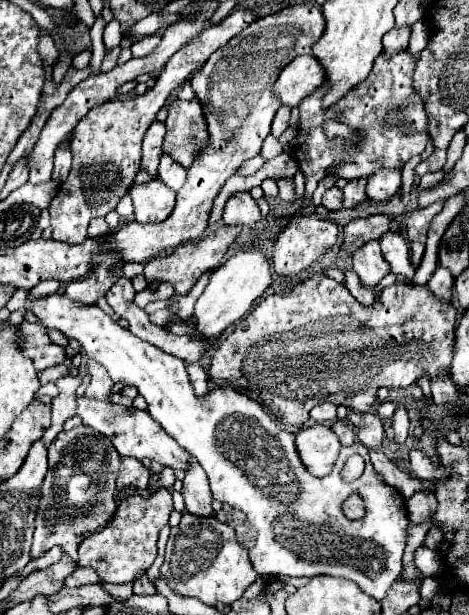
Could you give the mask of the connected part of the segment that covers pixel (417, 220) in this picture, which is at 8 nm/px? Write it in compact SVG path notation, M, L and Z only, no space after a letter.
M438 200L430 204L428 208L422 208L418 212L412 212L406 224L406 238L410 242L410 252L412 252L412 264L418 266L422 256L424 256L424 244L426 244L426 232L430 228L432 218L442 210L444 202Z

